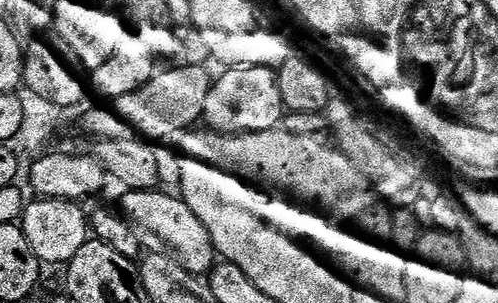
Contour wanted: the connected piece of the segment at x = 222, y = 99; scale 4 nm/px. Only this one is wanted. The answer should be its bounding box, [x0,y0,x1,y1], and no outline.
[203,67,286,135]

